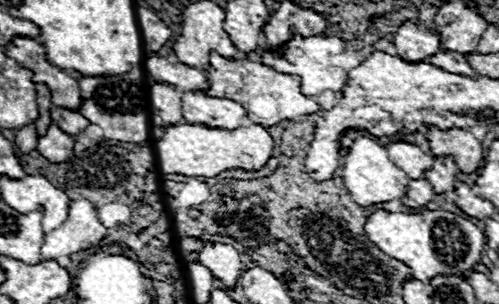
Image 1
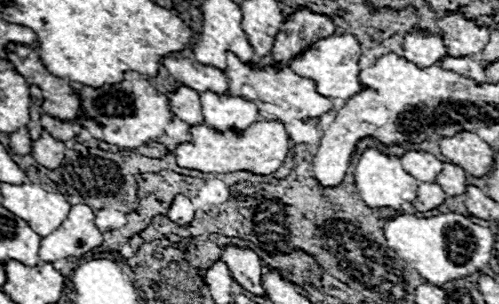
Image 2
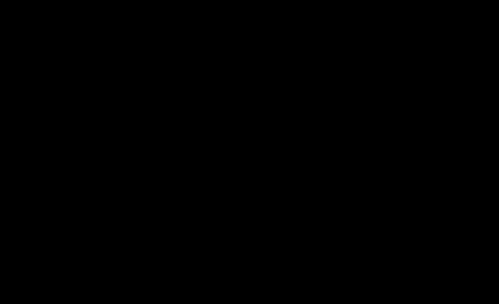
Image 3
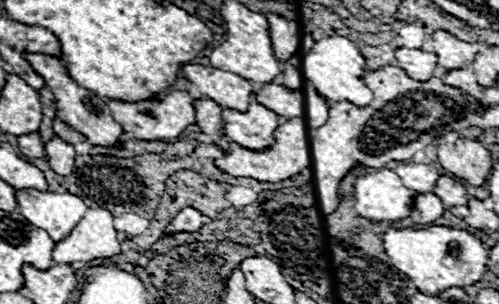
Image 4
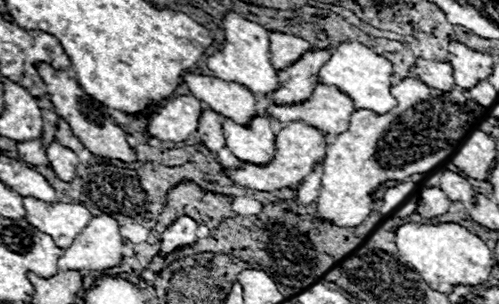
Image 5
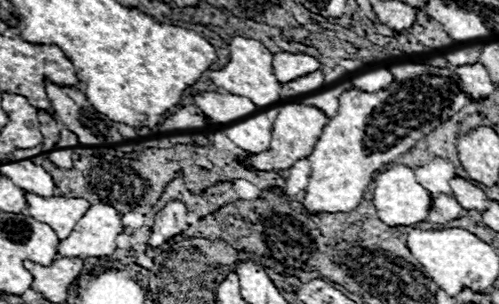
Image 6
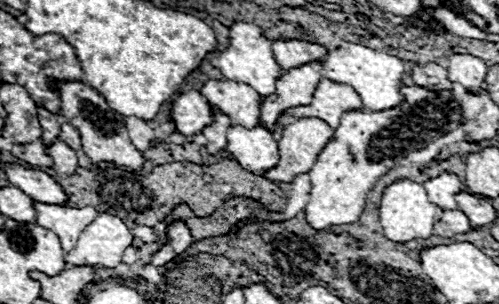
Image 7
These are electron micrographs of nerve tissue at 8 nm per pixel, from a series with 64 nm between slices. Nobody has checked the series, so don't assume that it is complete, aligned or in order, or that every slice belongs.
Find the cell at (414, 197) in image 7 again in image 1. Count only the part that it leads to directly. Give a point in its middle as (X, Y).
(370, 176)

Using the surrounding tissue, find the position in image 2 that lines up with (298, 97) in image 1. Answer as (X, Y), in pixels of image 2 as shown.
(307, 94)

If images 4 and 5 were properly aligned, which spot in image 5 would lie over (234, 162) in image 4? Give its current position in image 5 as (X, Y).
(229, 169)

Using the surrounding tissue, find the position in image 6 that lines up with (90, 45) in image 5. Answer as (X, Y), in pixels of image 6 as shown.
(90, 56)

